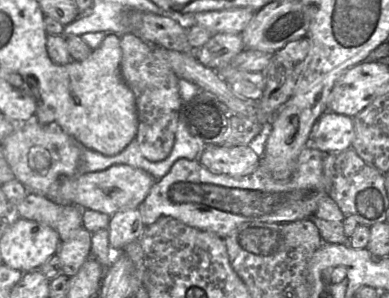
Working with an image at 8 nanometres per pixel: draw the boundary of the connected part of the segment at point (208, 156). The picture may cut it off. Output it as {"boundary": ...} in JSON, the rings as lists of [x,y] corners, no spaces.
{"boundary":[[[206,145],[199,155],[199,162],[215,174],[243,177],[251,174],[259,165],[261,157],[249,145]]]}

